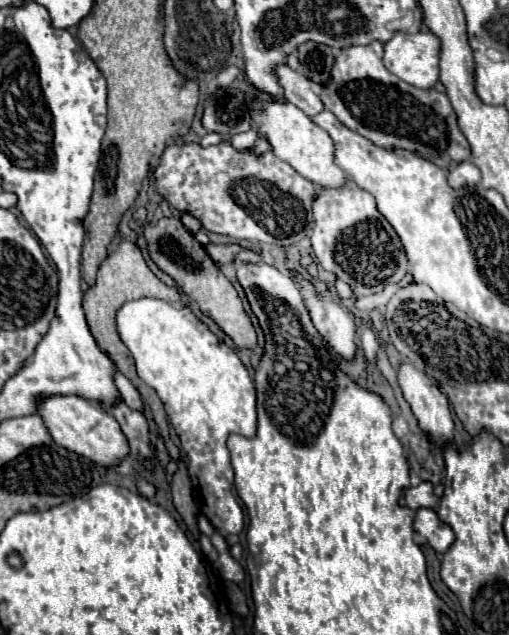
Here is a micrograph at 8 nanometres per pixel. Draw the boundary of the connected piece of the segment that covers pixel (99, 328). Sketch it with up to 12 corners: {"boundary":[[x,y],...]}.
{"boundary":[[122,241],[84,293],[84,313],[98,347],[132,381],[168,437],[164,405],[136,373],[118,337],[116,311],[130,299],[180,295]]}

